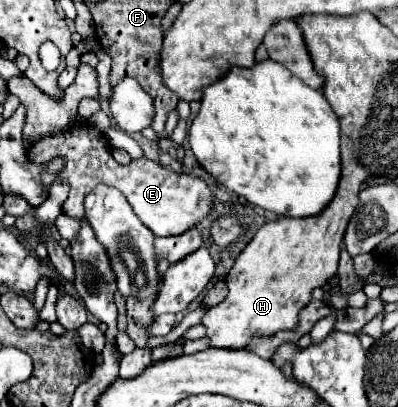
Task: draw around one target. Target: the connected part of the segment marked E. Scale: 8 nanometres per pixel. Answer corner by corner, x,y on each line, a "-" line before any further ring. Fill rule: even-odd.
90,123
86,127
70,127
64,133
50,135
34,143
28,151
28,159
36,165
50,163
52,159
62,159
64,169
58,171
54,177
42,177
42,181
50,187
56,179
68,179
70,181
70,197
64,203
64,213
68,217
80,219
84,215
84,197
98,185
106,183
112,187
118,187
128,203
132,205
138,219
156,235
156,237
172,237
182,235
188,229
194,229
198,223
202,223
210,209
214,207
214,195
208,189
206,181
188,173
178,173
168,167
162,167
156,161
150,161
146,157
140,157
138,163
120,165
110,155
110,145
104,139
104,135
94,129

